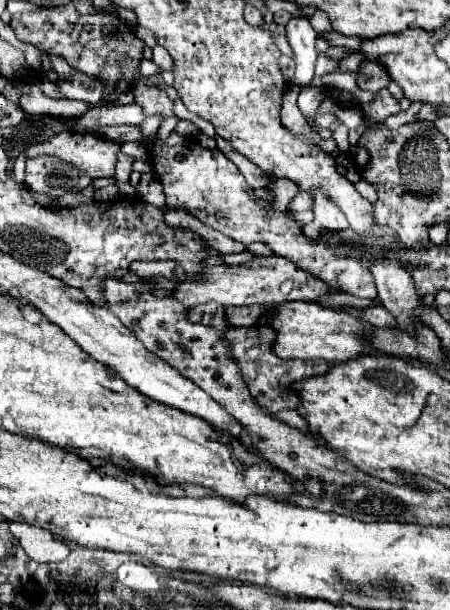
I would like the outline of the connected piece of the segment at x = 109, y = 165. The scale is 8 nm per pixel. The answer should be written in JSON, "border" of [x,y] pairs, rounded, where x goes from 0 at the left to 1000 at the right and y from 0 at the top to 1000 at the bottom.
{"border":[[[138,216],[138,220],[124,220],[120,226],[111,226],[107,233],[62,239],[53,252],[58,252],[58,259],[84,259],[84,256],[129,259],[129,262],[138,262],[147,269],[160,269],[169,279],[191,282],[200,292],[249,292],[262,249],[267,249],[267,236],[231,230],[231,226],[213,223],[209,216],[182,216],[182,220],[178,216],[173,220]]]}

